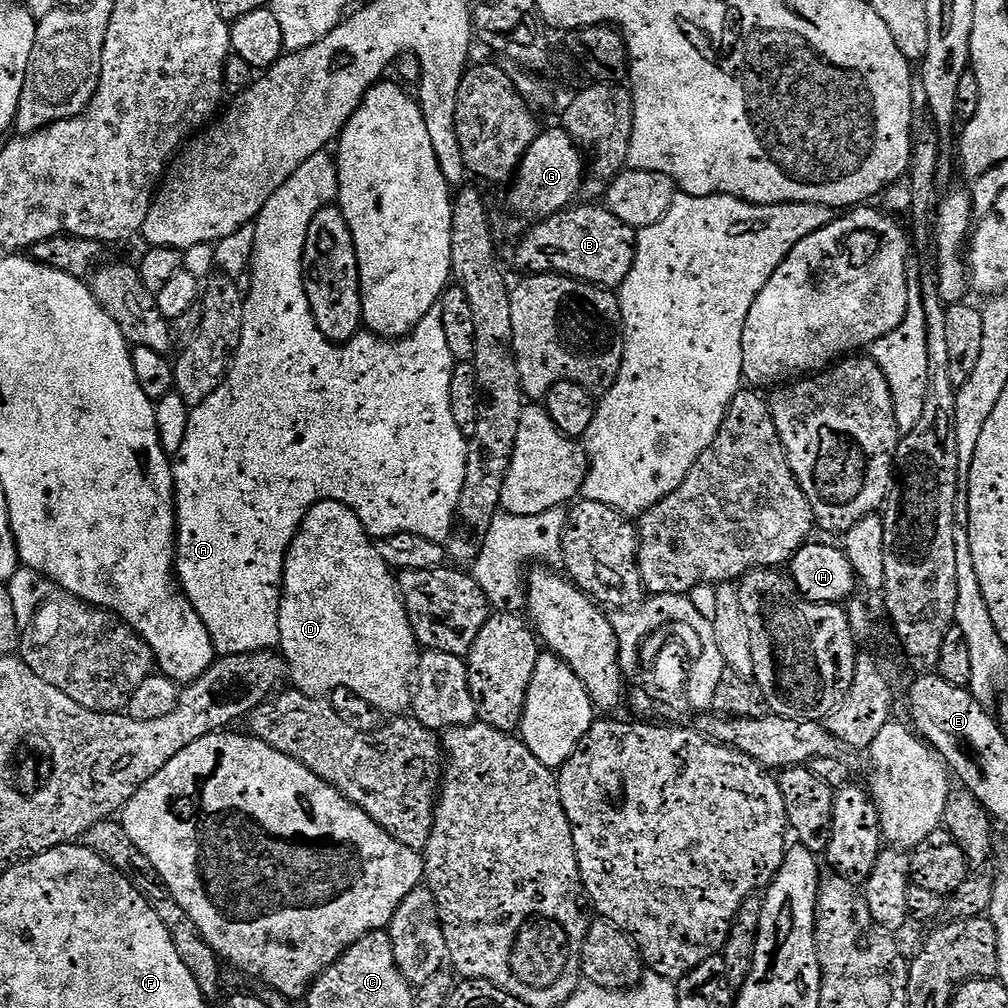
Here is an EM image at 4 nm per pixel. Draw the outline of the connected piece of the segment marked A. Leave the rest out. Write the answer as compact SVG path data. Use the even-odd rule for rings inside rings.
M255 224L259 228L268 228L268 232L264 232L264 236L260 236L260 244L257 244L254 240L251 243L252 258L250 263L250 275L252 274L252 285L249 286L247 292L247 299L244 301L244 321L242 322L242 334L240 335L240 344L237 346L236 351L229 363L228 374L224 377L224 380L218 386L218 390L214 390L214 394L210 394L210 398L206 398L200 404L195 405L191 409L188 417L188 433L186 438L182 438L182 446L174 453L174 463L172 466L172 481L176 487L174 493L174 527L176 529L176 566L175 574L176 579L180 585L181 592L184 593L184 597L189 600L194 606L194 610L198 614L198 618L202 618L202 622L206 626L206 630L210 634L213 646L218 649L220 656L237 656L238 654L250 654L253 650L257 652L267 652L269 650L279 649L280 646L280 602L282 599L282 589L284 587L284 559L288 553L288 547L294 542L297 532L300 530L300 523L306 518L306 514L311 510L314 504L317 504L319 500L333 500L339 504L345 504L350 511L355 512L356 517L362 522L362 526L367 530L368 535L371 536L374 532L393 532L394 535L412 534L420 535L424 539L430 539L432 541L444 542L451 532L454 532L454 525L457 523L458 518L450 518L450 512L458 512L460 507L460 495L462 494L462 486L466 482L466 470L468 469L468 440L466 439L466 432L460 429L460 424L456 421L457 409L452 403L452 382L454 379L454 373L452 373L452 367L457 367L458 362L450 354L450 346L446 342L446 326L442 326L442 310L439 306L431 308L430 311L422 318L422 322L418 322L418 326L413 328L411 333L403 338L385 338L375 335L367 330L361 330L352 337L351 340L344 343L336 343L327 340L322 334L322 330L318 330L318 326L314 322L314 314L310 310L310 302L306 298L306 290L304 289L304 253L300 250L300 236L296 236L296 224L292 224L292 228L284 228L284 224L280 224L280 228L276 228L276 224ZM272 228L276 228L276 232L288 232L288 236L276 236L276 232L272 232ZM338 372L354 372L354 386L358 384L358 416L354 412L354 426L346 426L348 428L348 434L346 436L336 436L340 442L338 446L342 448L344 452L344 458L346 456L352 456L356 458L356 462L360 464L358 472L360 472L360 480L240 480L240 474L256 474L254 472L254 458L266 458L264 456L264 450L288 450L288 442L282 446L282 434L288 434L288 404L294 404L294 400L300 400L304 402L304 396L308 396L308 386L320 386L320 374L338 374Z

